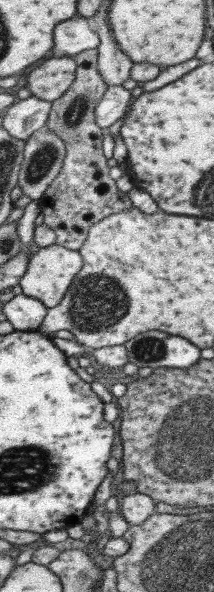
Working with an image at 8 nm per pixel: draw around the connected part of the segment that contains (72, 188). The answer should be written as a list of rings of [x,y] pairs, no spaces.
[[[97,49],[81,51],[72,57],[75,77],[64,95],[51,102],[46,128],[65,146],[65,157],[58,174],[52,179],[44,194],[37,200],[42,224],[54,233],[54,243],[78,251],[86,238],[88,227],[113,213],[130,208],[130,201],[109,177],[110,167],[102,155],[103,129],[94,120],[94,107],[106,91],[97,72]]]

